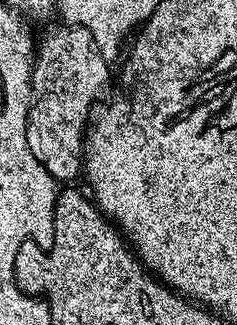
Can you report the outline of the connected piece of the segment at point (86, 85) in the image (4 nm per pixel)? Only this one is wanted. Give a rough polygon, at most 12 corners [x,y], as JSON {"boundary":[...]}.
{"boundary":[[85,27],[34,51],[28,140],[57,181],[84,166],[108,63]]}

